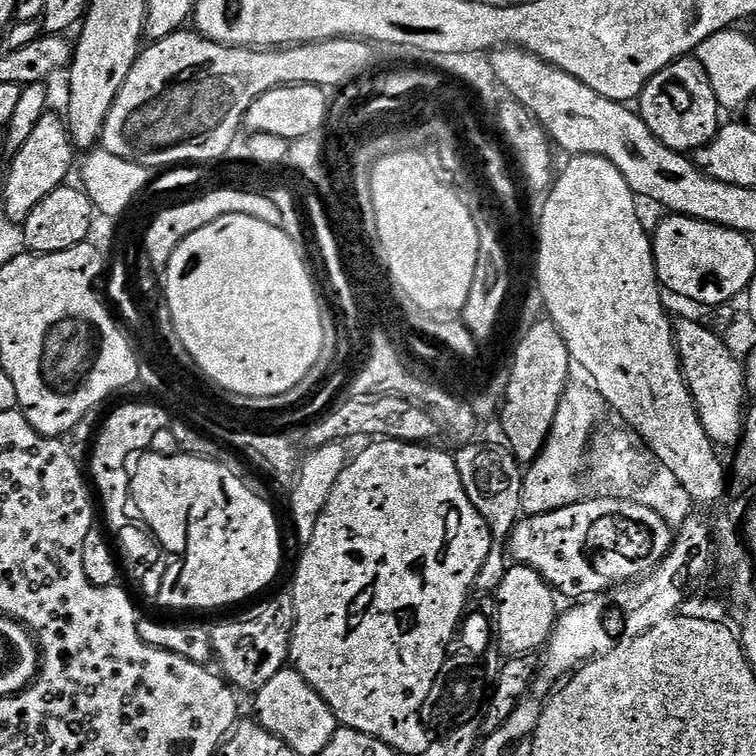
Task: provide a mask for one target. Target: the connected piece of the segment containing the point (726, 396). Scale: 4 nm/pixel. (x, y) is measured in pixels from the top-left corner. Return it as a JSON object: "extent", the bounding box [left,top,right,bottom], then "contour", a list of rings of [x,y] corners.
{"extent":[674,320,746,446],"contour":[[[692,320],[677,323],[674,328],[676,351],[680,353],[680,366],[684,369],[684,380],[692,391],[696,412],[712,443],[720,446],[726,436],[726,422],[733,422],[734,431],[726,440],[733,446],[739,445],[746,421],[744,388],[746,380],[742,375],[742,364],[736,361],[737,353],[727,343],[725,345],[708,328],[695,324]]]}

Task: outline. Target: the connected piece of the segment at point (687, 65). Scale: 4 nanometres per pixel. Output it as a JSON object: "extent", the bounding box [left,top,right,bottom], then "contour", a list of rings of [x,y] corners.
{"extent":[638,58,722,154],"contour":[[[685,58],[676,60],[670,66],[658,70],[650,82],[638,97],[638,115],[646,122],[646,126],[656,137],[670,150],[681,154],[696,154],[704,148],[716,136],[722,127],[722,109],[719,99],[715,96],[711,82],[708,80],[707,72],[696,58]]]}

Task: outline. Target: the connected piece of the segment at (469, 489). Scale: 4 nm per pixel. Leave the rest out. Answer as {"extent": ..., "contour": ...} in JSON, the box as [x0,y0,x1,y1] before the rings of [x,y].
{"extent":[454,443,524,538],"contour":[[[465,443],[454,454],[456,468],[462,478],[463,488],[480,517],[488,524],[493,537],[506,538],[519,523],[522,514],[522,490],[524,472],[511,449],[503,443]]]}

